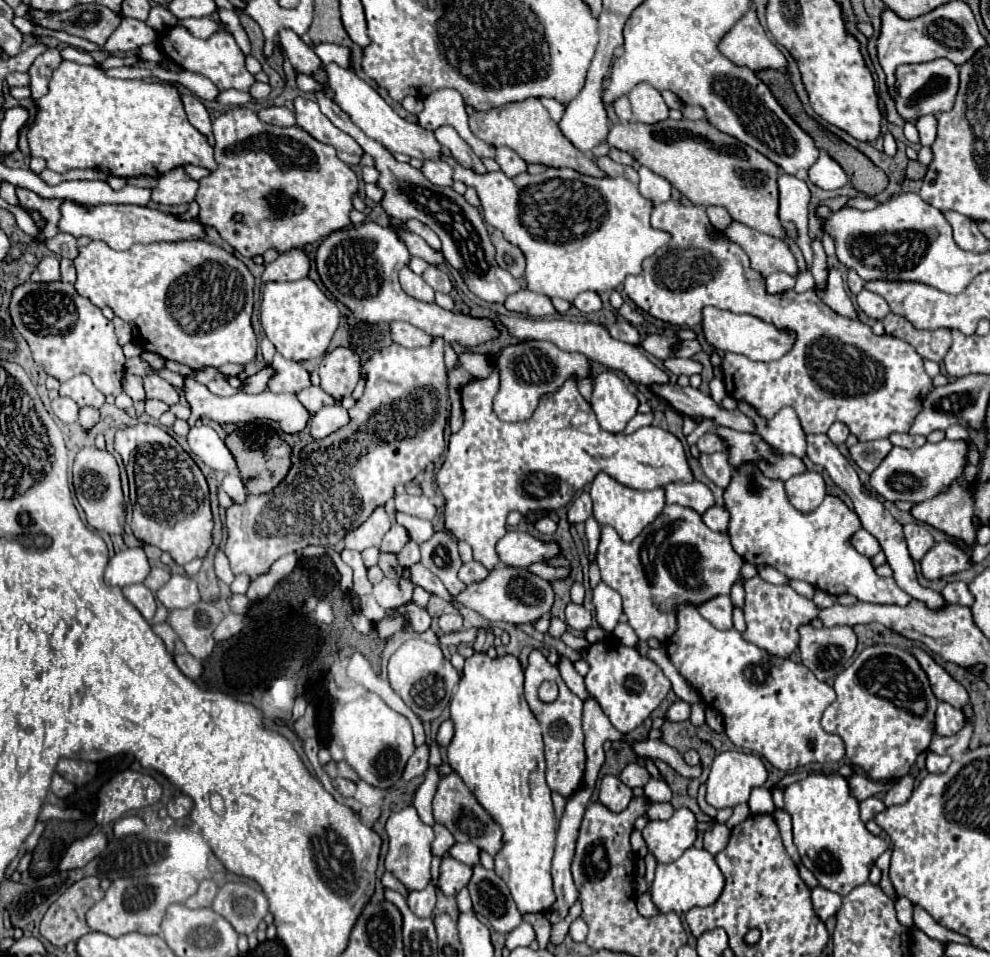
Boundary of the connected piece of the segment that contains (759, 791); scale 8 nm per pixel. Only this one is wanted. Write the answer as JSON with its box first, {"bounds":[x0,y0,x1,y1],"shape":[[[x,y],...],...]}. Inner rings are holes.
{"bounds":[748,786,776,814],"shape":[[[764,786],[754,788],[750,798],[748,798],[748,808],[750,808],[752,814],[772,814],[776,808],[774,808],[770,790],[764,788]]]}

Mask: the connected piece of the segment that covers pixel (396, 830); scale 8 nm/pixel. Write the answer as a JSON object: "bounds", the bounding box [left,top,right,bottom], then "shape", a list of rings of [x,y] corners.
{"bounds":[384,806,434,892],"shape":[[[408,806],[400,812],[392,812],[386,820],[386,834],[388,834],[388,852],[384,858],[384,868],[388,872],[392,872],[408,892],[414,890],[424,890],[430,882],[430,860],[432,860],[432,852],[430,852],[430,844],[434,840],[434,832],[430,826],[426,826],[416,808]]]}

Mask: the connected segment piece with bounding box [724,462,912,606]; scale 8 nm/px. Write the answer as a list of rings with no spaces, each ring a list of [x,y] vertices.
[[[744,462],[742,466],[732,470],[732,480],[730,480],[728,488],[724,490],[724,508],[730,512],[728,536],[732,538],[734,550],[746,562],[750,562],[754,566],[772,566],[792,580],[804,580],[804,582],[812,584],[814,588],[828,592],[828,594],[834,594],[834,596],[854,594],[862,602],[898,604],[898,606],[906,606],[906,602],[912,600],[904,590],[898,588],[894,578],[878,576],[874,566],[872,566],[872,560],[868,556],[860,554],[850,544],[852,536],[862,528],[862,524],[860,524],[858,514],[854,510],[850,510],[840,496],[828,494],[816,510],[802,514],[800,510],[796,510],[790,504],[782,480],[766,478],[754,462]]]

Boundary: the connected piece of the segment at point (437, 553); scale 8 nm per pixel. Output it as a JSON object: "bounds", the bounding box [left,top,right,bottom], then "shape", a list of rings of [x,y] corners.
{"bounds":[420,532,464,594],"shape":[[[436,532],[428,542],[424,542],[420,546],[420,550],[422,550],[420,562],[444,582],[444,586],[450,590],[450,594],[458,594],[458,590],[462,590],[464,582],[460,582],[456,576],[462,566],[456,540],[450,538],[450,534],[446,534],[446,532]]]}

